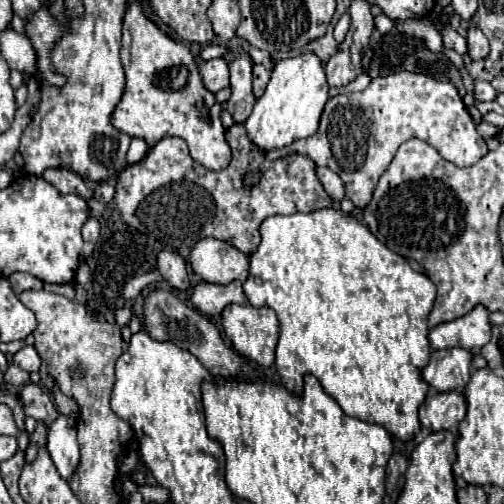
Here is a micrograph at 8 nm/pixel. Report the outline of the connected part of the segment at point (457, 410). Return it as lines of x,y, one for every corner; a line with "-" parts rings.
429,392
421,406
419,418
425,428
429,428
431,432
439,432
455,428
465,418
465,412
467,402
463,398
463,392

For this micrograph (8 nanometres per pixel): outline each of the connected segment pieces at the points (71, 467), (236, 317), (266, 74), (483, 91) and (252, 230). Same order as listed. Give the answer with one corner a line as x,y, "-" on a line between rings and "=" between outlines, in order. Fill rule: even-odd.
59,416
51,426
47,434
47,450
51,454
51,460
61,474
63,480
71,480
79,466
79,444
77,444
77,432
75,432
75,420
69,416
=
229,304
223,312
223,330
225,336
231,340
233,348
245,356
247,360
259,364
261,368
269,368
275,362
275,346
279,340
279,320
271,308
253,308
249,304
=
261,64
253,66
253,94
255,94
255,98
263,96
263,90
267,88
269,78
271,78
271,72
265,66
261,66
=
475,80
475,98
483,100
483,102
491,102
497,98
497,90
483,80
=
233,124
227,134
233,160
219,172
193,162
187,142
177,136
159,140
141,162
123,168
115,186
115,204
123,222
175,250
187,250
203,238
217,238
249,256
261,242
259,226
267,216
311,212
333,204
317,178
315,162
305,154
289,154
273,162
251,150
243,124
-
241,142
243,152
239,148
-
249,170
263,172
253,188
243,186
243,174

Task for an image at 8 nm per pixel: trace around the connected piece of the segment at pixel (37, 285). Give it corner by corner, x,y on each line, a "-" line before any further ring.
15,272
9,276
9,282
11,282
11,288
15,294
21,294
25,290
41,290
43,288
43,282
31,274
25,274
25,272

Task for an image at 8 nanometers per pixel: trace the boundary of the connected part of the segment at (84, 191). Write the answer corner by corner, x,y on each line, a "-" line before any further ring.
51,168
51,170
45,170
43,172
43,178
47,182
51,182
59,192
63,194
79,194
81,198
89,200
93,196
93,192
85,186
83,178
75,172
71,172
69,168

